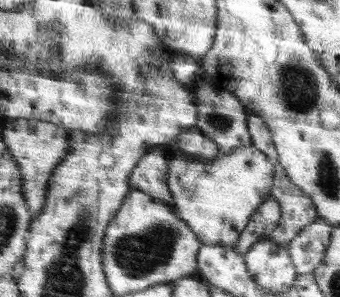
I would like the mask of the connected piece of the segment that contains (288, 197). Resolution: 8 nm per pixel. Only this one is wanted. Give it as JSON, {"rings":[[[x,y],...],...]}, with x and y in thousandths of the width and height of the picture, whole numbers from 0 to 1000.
{"rings":[[[818,549],[800,660],[744,717],[741,737],[709,785],[697,832],[688,832],[685,842],[715,862],[741,825],[782,808],[800,808],[818,825],[844,832],[888,771],[935,737],[941,737],[941,721],[932,714],[932,694],[924,690],[918,667],[885,636],[885,626],[865,623],[865,613],[850,606],[838,569]]]}

